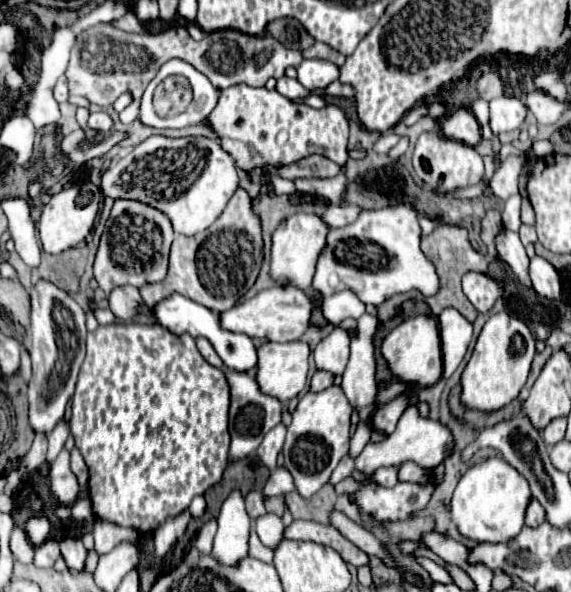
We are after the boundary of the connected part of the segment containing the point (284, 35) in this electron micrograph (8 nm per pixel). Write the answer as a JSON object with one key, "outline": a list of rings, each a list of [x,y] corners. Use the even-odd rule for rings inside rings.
{"outline":[[[291,18],[273,20],[267,26],[267,34],[271,34],[275,40],[279,40],[283,46],[293,48],[299,42],[299,24]],[[293,44],[293,46],[291,46]]]}

